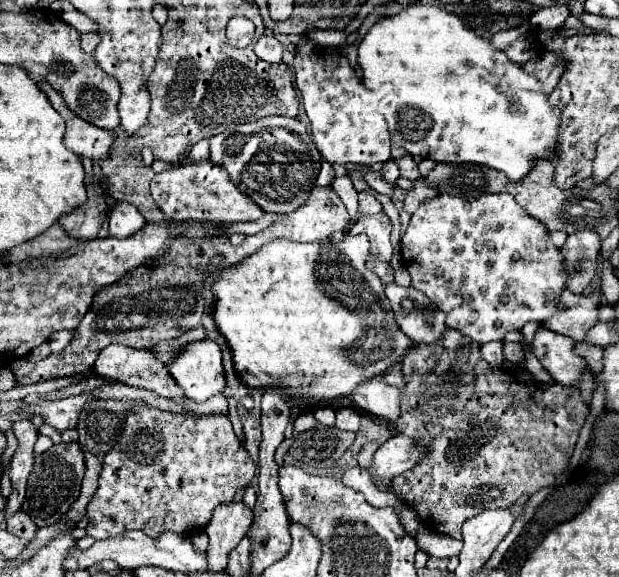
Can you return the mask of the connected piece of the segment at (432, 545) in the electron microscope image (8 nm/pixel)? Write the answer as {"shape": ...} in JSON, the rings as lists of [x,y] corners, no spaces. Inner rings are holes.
{"shape":[[[420,531],[416,537],[416,543],[422,551],[426,551],[432,557],[456,557],[462,551],[462,541],[456,541],[440,533]]]}

